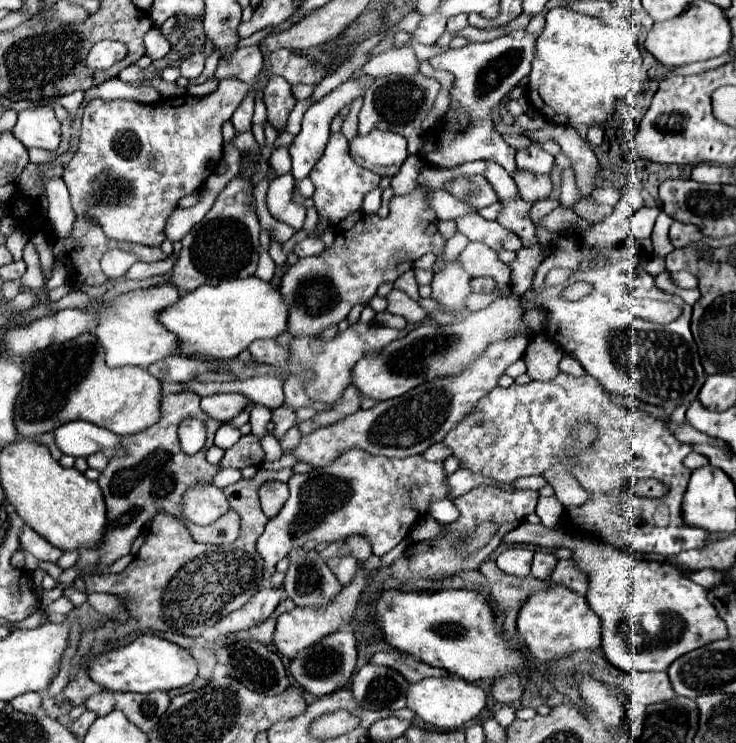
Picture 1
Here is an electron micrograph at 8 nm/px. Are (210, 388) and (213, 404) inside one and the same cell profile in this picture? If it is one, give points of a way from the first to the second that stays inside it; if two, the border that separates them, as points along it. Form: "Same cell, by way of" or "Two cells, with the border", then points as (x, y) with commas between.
Two cells, with the border (201, 398), (217, 393), (240, 393), (246, 396), (248, 400)

